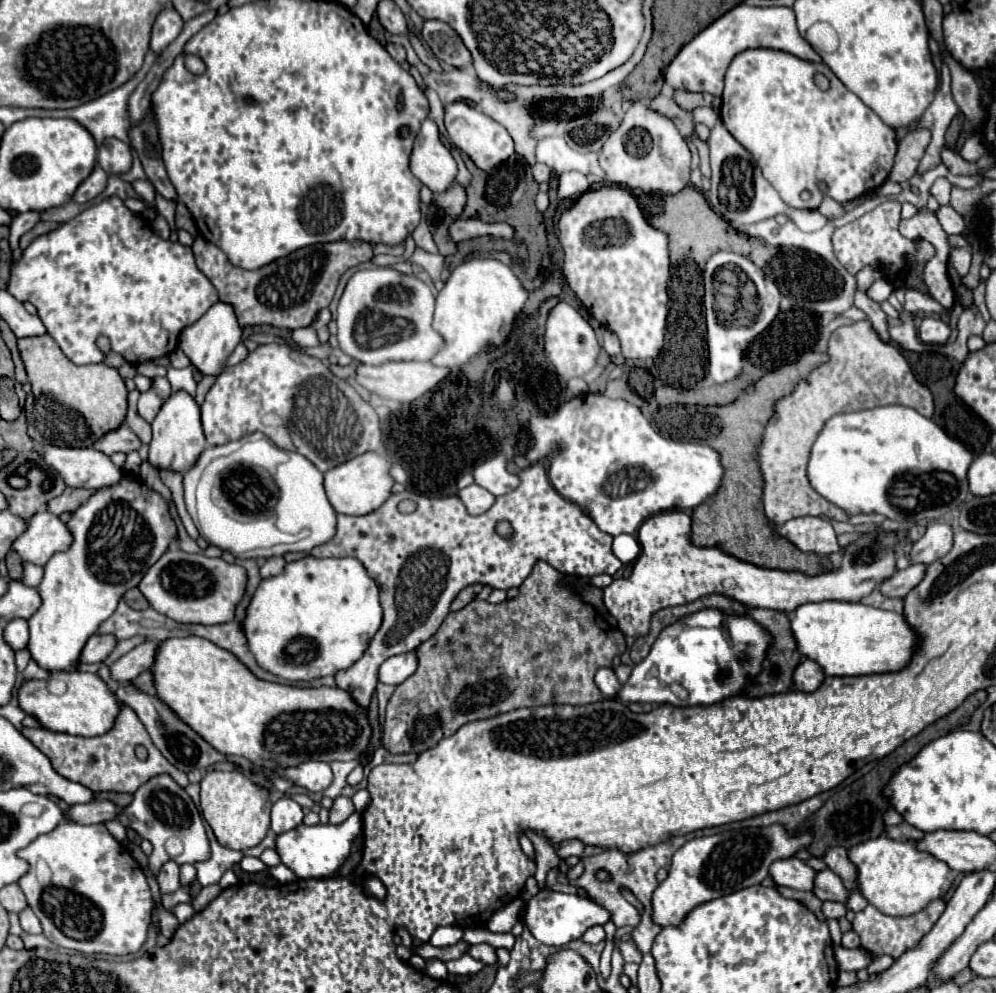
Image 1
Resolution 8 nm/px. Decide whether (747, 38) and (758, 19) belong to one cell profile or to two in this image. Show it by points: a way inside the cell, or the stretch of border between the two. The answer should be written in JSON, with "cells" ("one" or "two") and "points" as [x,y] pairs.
{"cells":"one","points":[[749,28]]}

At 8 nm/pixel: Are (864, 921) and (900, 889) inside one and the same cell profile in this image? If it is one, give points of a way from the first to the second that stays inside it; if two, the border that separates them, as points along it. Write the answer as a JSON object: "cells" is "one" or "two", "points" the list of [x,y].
{"cells":"two","points":[[869,904],[878,908],[883,914],[903,917],[920,912],[935,900],[944,899]]}

